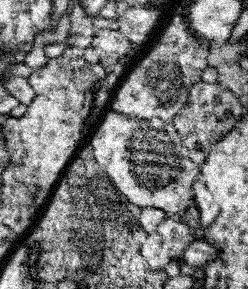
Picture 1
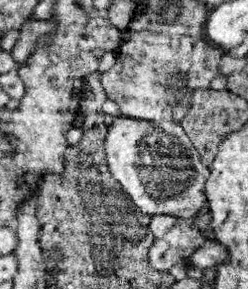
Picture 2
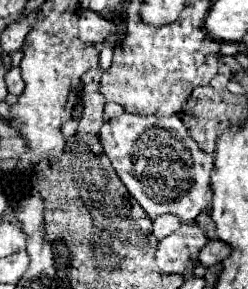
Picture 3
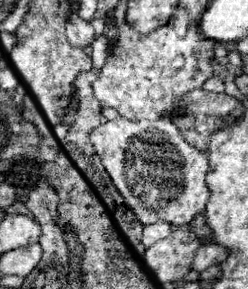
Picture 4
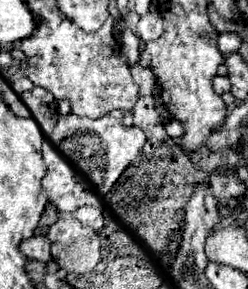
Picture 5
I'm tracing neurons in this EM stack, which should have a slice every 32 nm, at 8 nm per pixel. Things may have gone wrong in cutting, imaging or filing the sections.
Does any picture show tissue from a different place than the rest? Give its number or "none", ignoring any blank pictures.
none

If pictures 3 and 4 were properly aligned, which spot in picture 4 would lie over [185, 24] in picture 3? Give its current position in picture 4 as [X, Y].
[179, 28]

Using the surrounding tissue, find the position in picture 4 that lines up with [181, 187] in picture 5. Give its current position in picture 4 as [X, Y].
[67, 178]

